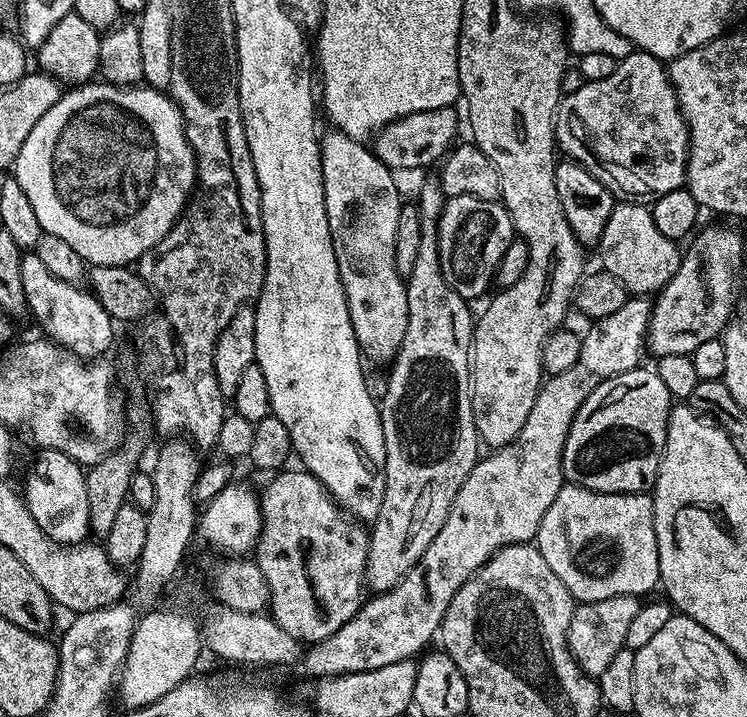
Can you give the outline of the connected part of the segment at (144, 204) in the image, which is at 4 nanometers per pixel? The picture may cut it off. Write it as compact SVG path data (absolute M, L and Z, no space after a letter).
M85 82L79 86L69 87L61 95L60 100L54 102L54 106L50 106L50 110L42 114L42 118L38 118L38 126L30 130L30 138L22 142L22 150L14 165L14 175L18 186L26 190L26 198L30 198L30 206L34 206L34 214L38 214L38 222L44 233L54 234L54 238L62 238L62 242L67 242L72 249L78 250L85 265L128 266L139 261L140 255L146 250L156 248L159 240L163 241L175 227L196 187L196 156L184 133L184 120L180 116L180 110L171 96L159 88L96 83Z

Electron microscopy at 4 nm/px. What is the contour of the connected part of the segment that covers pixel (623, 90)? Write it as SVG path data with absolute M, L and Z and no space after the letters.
M633 50L630 55L623 57L623 59L617 63L614 74L610 74L610 78L587 81L578 90L567 93L556 106L554 127L559 151L561 153L564 152L563 155L567 157L567 159L577 160L582 167L590 170L590 174L594 174L594 178L601 180L617 197L644 198L640 196L648 195L648 197L651 197L653 194L669 192L670 190L678 190L679 188L685 187L686 173L688 170L688 127L686 126L684 115L680 109L676 91L668 77L665 61L659 60L657 56L652 56L649 52Z

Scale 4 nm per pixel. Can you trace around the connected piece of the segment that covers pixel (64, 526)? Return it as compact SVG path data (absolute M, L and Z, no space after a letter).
M40 448L24 476L22 495L34 522L55 544L83 544L89 539L89 503L86 502L86 472L62 450Z

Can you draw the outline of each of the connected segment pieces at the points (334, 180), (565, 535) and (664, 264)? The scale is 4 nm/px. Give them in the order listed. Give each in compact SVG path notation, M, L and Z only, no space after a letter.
M329 130L323 133L320 142L320 157L322 158L322 174L324 175L324 201L326 202L326 218L330 222L330 234L334 242L334 254L338 258L338 274L342 278L342 286L346 294L346 302L350 310L350 322L354 326L356 340L360 344L360 351L365 357L372 360L385 360L391 362L396 359L402 338L406 334L406 322L408 321L408 289L406 287L405 277L398 274L394 266L394 234L398 230L398 214L402 197L400 197L400 188L396 185L393 169L387 166L376 157L375 151L367 143L352 140L345 132Z
M588 488L588 494L584 494L584 514L580 516L582 520L570 522L570 528L544 528L540 524L534 541L542 558L546 558L546 566L550 566L550 570L562 578L562 586L566 586L573 601L594 603L616 595L644 598L652 587L655 589L659 585L658 538L654 534L651 495L645 494L638 504L628 504L624 498L618 518L614 518L614 526L618 528L606 528L606 492L595 492Z
M640 202L613 203L612 213L600 235L598 251L603 271L614 274L618 282L632 294L655 294L674 278L682 255L677 241L666 238L666 234L654 226L654 218Z

